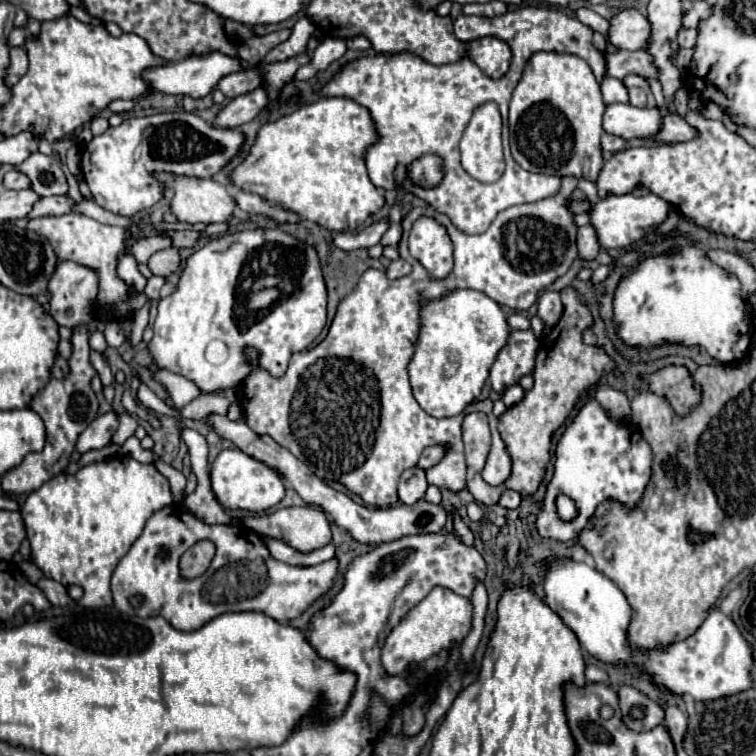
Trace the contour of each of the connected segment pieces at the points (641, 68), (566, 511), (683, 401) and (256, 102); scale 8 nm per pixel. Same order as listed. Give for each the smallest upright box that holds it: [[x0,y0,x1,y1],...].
[[606,51,658,79],[556,495,576,521],[644,365,700,415],[214,87,268,129]]

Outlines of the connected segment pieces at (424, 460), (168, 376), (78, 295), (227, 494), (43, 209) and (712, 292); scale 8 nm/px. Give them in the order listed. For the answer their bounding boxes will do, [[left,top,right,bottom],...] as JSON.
[[418,445,446,469],[154,371,200,407],[50,261,98,327],[210,449,286,513],[28,195,75,219],[614,247,752,363]]

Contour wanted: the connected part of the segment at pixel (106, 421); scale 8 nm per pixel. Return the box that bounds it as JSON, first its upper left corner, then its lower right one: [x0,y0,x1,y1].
[76,411,118,453]

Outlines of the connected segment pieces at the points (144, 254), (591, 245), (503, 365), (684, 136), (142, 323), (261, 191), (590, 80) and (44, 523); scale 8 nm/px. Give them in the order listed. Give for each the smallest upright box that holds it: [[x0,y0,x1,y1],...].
[[130,237,170,263],[578,223,600,259],[490,331,538,393],[652,113,698,143],[132,305,150,345],[232,97,386,231],[510,53,604,183],[20,455,170,607]]

